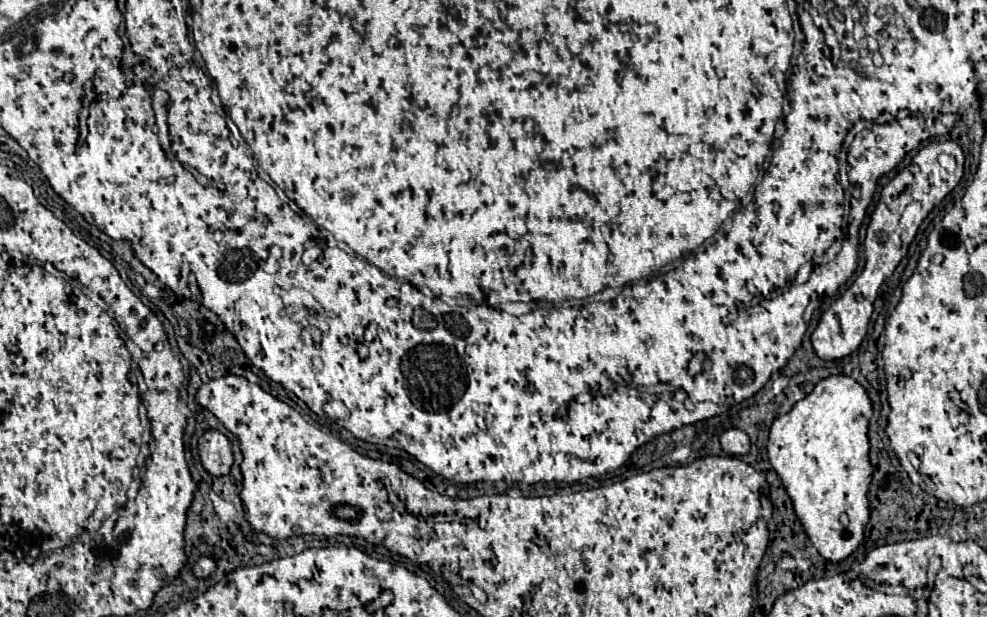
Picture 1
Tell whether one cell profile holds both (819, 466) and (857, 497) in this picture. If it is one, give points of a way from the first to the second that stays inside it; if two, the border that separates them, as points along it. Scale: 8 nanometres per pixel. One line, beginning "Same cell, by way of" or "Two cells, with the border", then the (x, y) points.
Same cell, by way of (840, 479)

